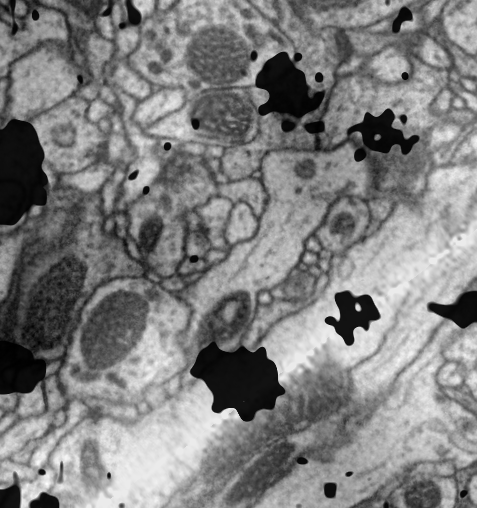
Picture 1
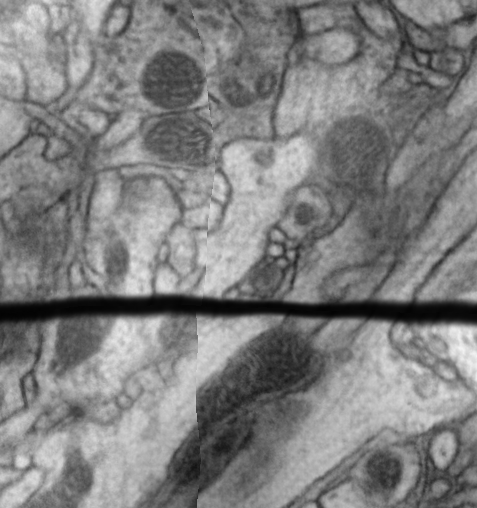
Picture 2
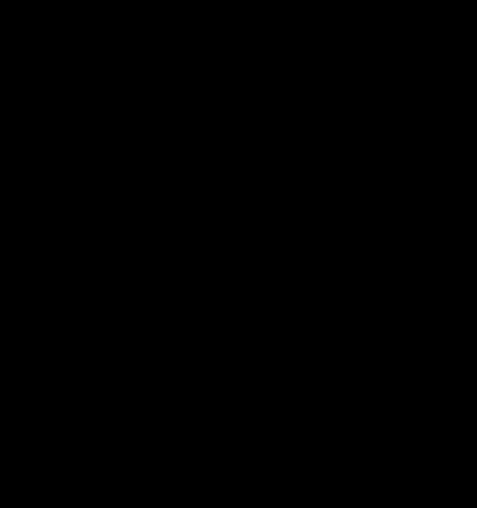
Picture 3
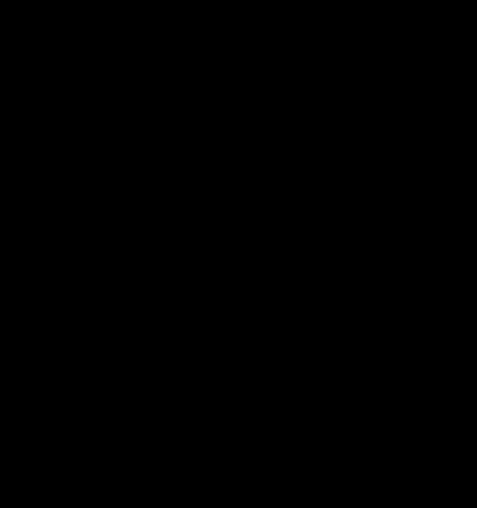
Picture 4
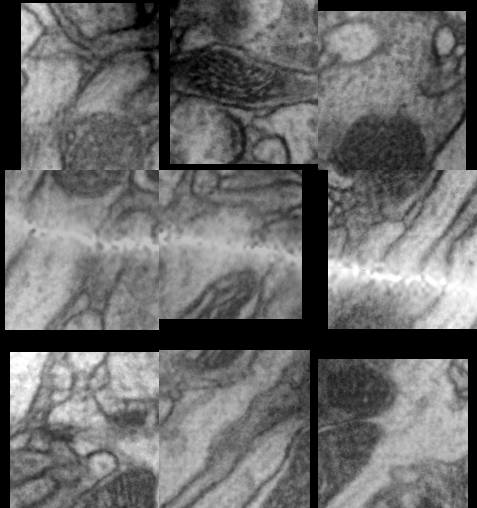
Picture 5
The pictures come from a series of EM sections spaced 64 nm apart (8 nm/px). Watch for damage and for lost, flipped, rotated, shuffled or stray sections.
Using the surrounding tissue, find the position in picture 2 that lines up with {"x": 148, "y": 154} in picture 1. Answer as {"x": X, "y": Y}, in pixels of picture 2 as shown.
{"x": 110, "y": 185}

